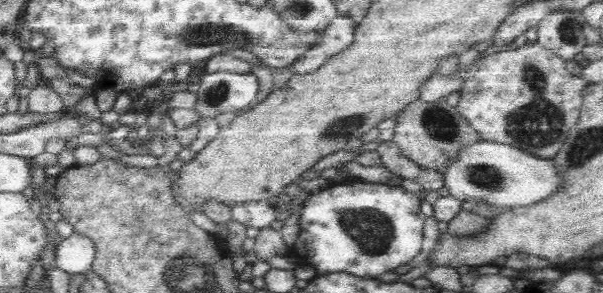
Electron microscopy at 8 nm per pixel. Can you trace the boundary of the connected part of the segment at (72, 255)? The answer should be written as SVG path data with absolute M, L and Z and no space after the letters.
M73 233L69 238L61 240L56 251L58 270L63 270L67 274L81 274L91 268L95 244L87 237Z

